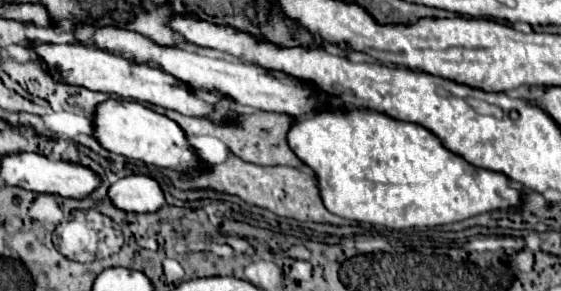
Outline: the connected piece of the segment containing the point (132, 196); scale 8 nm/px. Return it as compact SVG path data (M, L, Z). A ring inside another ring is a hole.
M131 174L111 184L109 198L125 212L157 212L165 204L159 182L143 174Z

